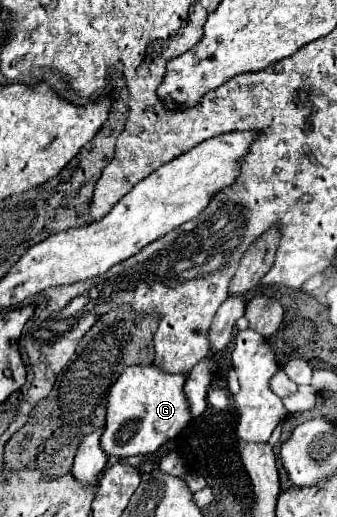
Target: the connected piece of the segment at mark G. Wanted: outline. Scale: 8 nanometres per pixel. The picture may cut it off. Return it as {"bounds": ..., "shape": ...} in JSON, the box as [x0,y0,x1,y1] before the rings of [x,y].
{"bounds":[101,366,191,458],"shape":[[[129,366],[115,380],[107,398],[107,424],[101,450],[107,456],[127,458],[151,454],[175,438],[191,420],[191,406],[183,392],[185,374],[165,374],[157,366]]]}

